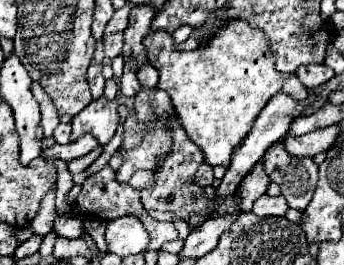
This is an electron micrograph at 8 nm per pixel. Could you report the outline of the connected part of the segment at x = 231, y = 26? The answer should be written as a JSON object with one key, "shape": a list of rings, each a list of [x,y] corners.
{"shape":[[[229,21],[213,39],[209,49],[193,49],[193,51],[177,51],[175,43],[171,39],[171,33],[157,31],[145,37],[145,47],[149,55],[149,63],[159,71],[159,83],[157,87],[167,91],[175,111],[179,113],[179,121],[187,133],[187,137],[201,147],[205,155],[205,163],[215,167],[231,165],[231,153],[241,143],[241,139],[251,131],[253,121],[261,113],[261,109],[267,105],[267,101],[275,93],[287,93],[295,101],[307,99],[307,89],[301,85],[297,75],[285,75],[275,69],[275,57],[269,49],[269,39],[265,33],[257,27],[251,27],[247,21]]]}

